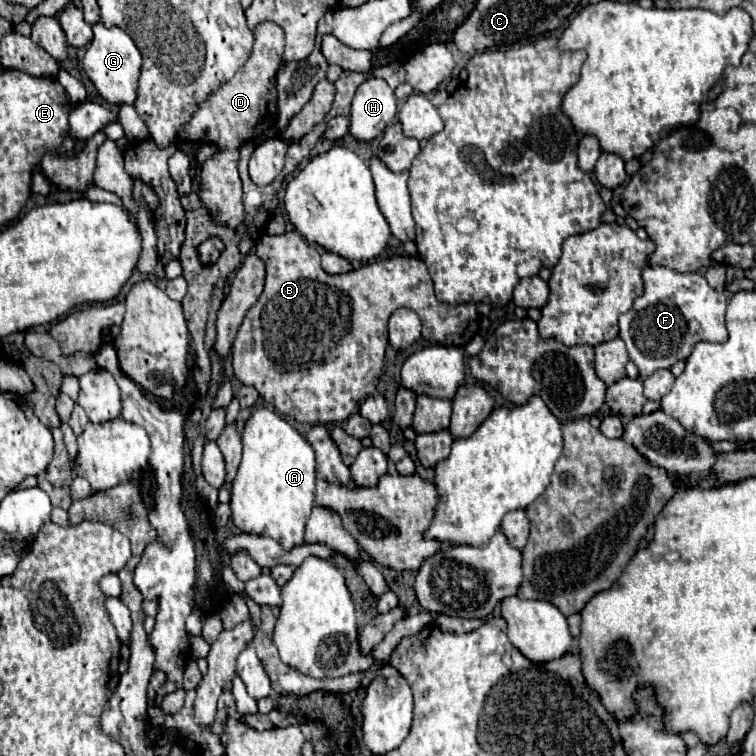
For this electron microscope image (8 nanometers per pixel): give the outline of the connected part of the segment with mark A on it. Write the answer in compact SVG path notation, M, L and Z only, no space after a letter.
M255 406L243 430L243 458L231 490L231 520L245 532L269 536L287 552L305 544L303 530L315 496L315 452L275 410Z

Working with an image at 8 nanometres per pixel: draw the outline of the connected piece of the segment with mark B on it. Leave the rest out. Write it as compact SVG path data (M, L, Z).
M285 232L285 234L279 234L279 236L263 236L259 242L257 242L257 256L265 262L267 266L267 280L265 280L265 290L263 294L259 296L259 300L249 308L249 312L245 314L245 320L237 332L237 338L233 342L233 348L231 348L231 356L233 356L233 370L235 370L235 376L237 380L241 380L243 384L247 386L253 386L261 398L267 402L267 404L273 404L277 408L277 412L289 416L289 418L295 418L297 422L303 422L303 424L335 424L335 422L343 422L347 420L347 416L351 416L353 412L357 412L359 404L375 392L379 380L381 380L381 374L383 374L383 358L385 358L385 352L379 352L379 356L375 356L375 326L383 326L387 324L389 316L393 310L401 308L401 306L407 306L411 310L417 312L419 320L421 320L421 336L423 340L431 342L431 344L441 344L441 346L465 346L473 334L477 334L479 330L479 316L477 316L477 308L475 304L461 304L461 306L449 306L449 304L443 304L435 298L433 294L433 284L431 284L431 276L427 272L427 266L421 258L409 258L409 256L393 256L389 260L379 260L379 262L371 262L371 264L365 264L357 270L351 270L343 276L331 276L327 272L323 272L321 264L319 264L319 254L317 254L317 248L315 246L309 246L309 242L297 232Z

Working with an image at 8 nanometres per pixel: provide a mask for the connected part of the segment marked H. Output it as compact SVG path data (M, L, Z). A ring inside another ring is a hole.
M369 78L355 96L349 114L349 134L357 140L371 142L397 114L397 98L383 78Z

